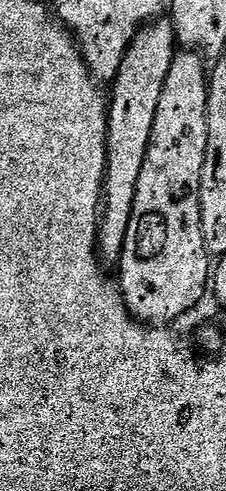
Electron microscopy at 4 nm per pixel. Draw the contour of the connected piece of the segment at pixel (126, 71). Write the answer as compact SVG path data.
M157 19L141 29L140 34L132 40L130 47L126 51L126 55L122 59L122 67L118 67L118 75L115 81L111 82L110 100L107 102L108 106L108 134L106 135L106 161L104 163L104 184L102 186L102 208L100 210L100 226L96 232L96 252L105 266L112 265L112 267L119 266L120 256L124 250L126 243L126 231L130 227L130 215L134 211L134 195L138 191L138 175L142 175L142 163L146 163L146 151L150 143L150 131L154 127L154 115L158 111L158 99L162 99L162 87L166 84L166 75L170 75L170 63L174 63L178 52L178 42L176 39L176 32L172 29L171 20Z

